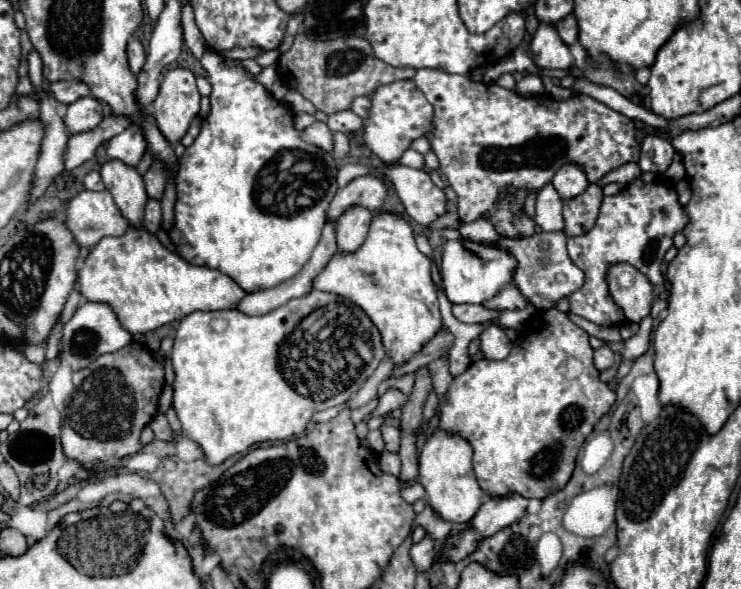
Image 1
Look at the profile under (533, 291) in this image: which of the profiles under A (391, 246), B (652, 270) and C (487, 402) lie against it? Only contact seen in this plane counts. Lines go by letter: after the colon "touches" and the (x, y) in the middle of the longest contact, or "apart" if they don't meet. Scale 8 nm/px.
A: apart
B: touches (575, 265)
C: touches (546, 309)

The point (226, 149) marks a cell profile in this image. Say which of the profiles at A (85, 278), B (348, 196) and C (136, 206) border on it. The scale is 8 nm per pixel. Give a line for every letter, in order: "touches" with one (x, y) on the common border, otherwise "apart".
A: touches (213, 269)
B: touches (329, 204)
C: apart

